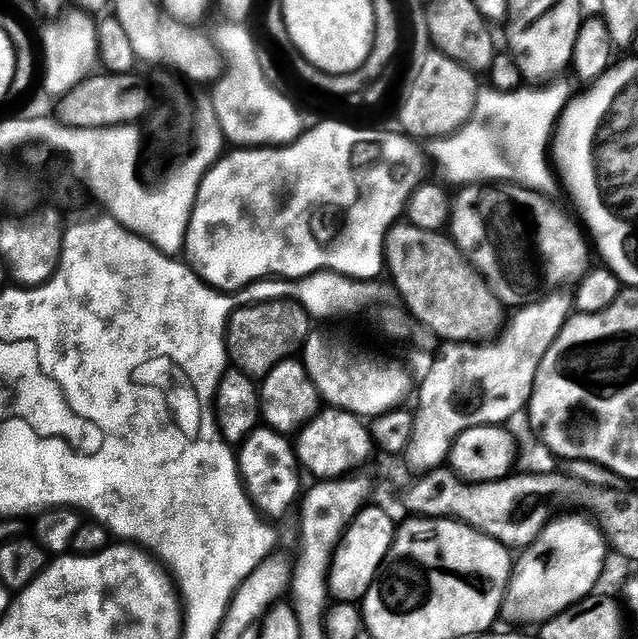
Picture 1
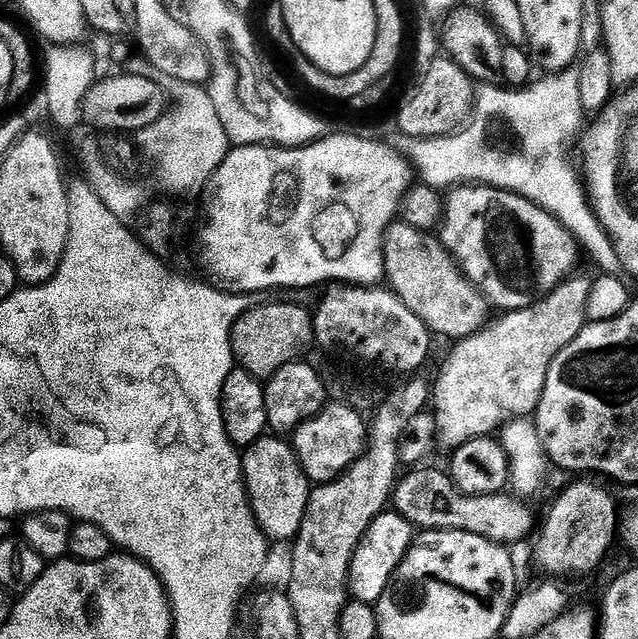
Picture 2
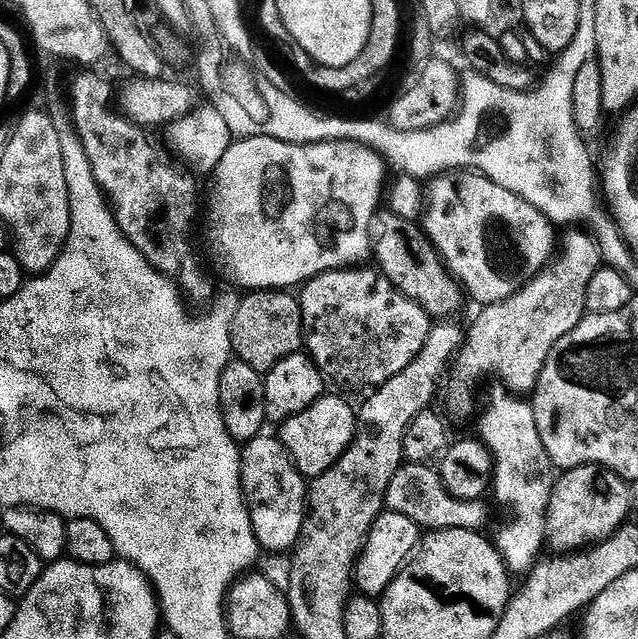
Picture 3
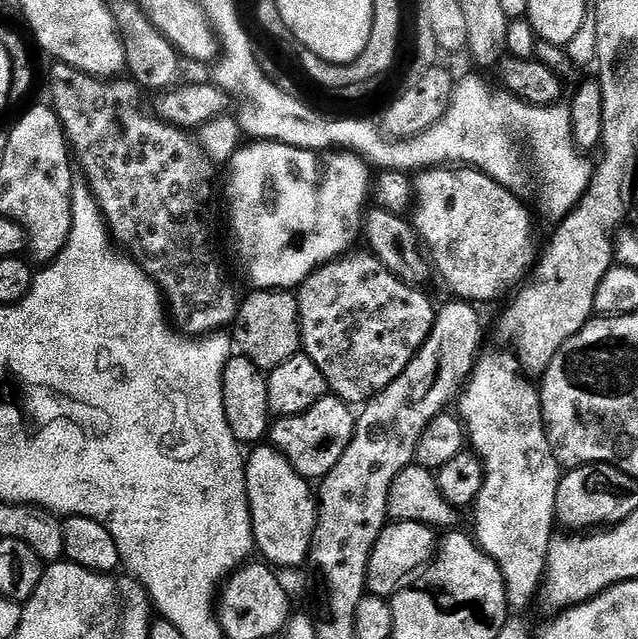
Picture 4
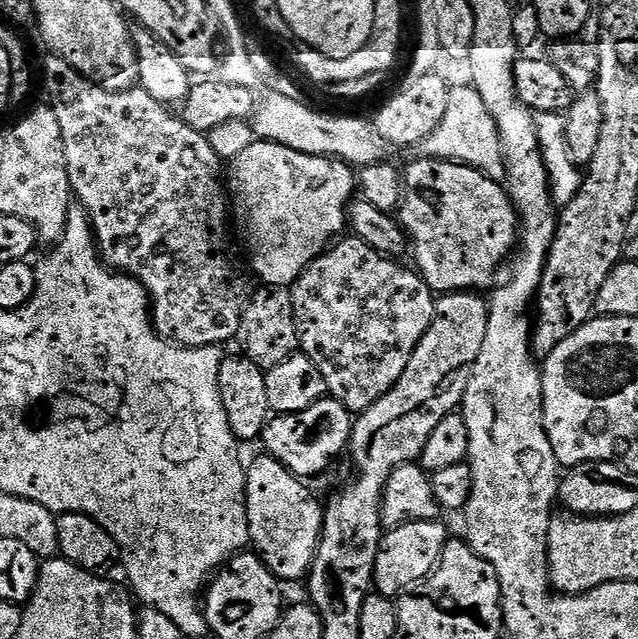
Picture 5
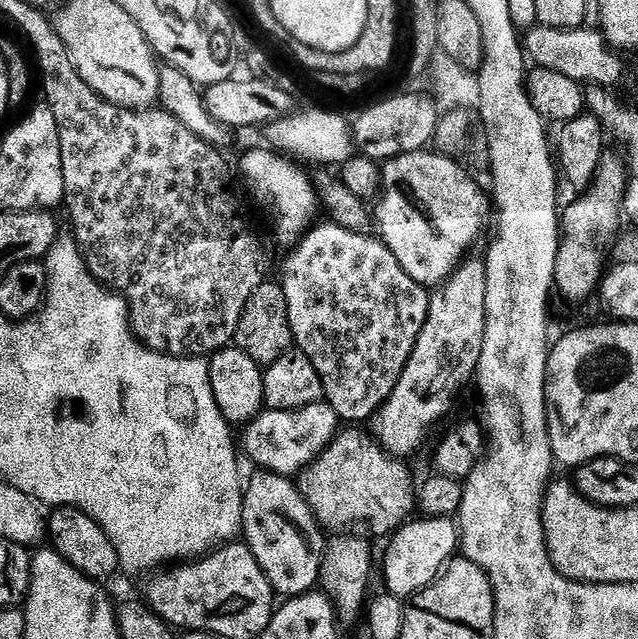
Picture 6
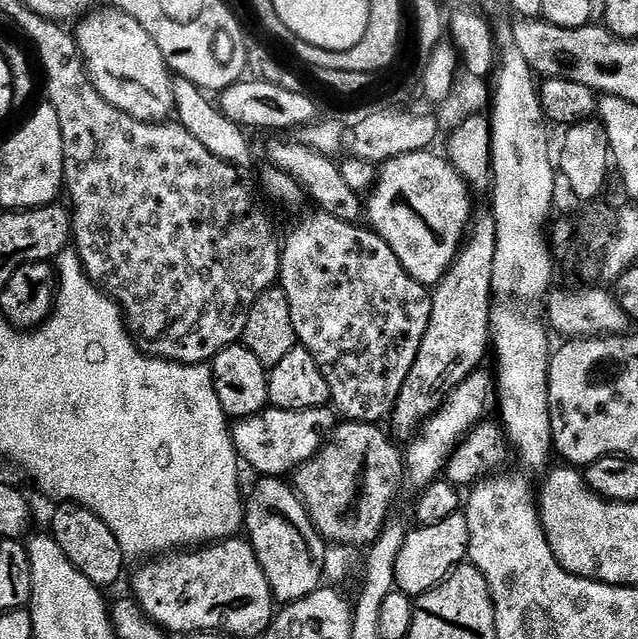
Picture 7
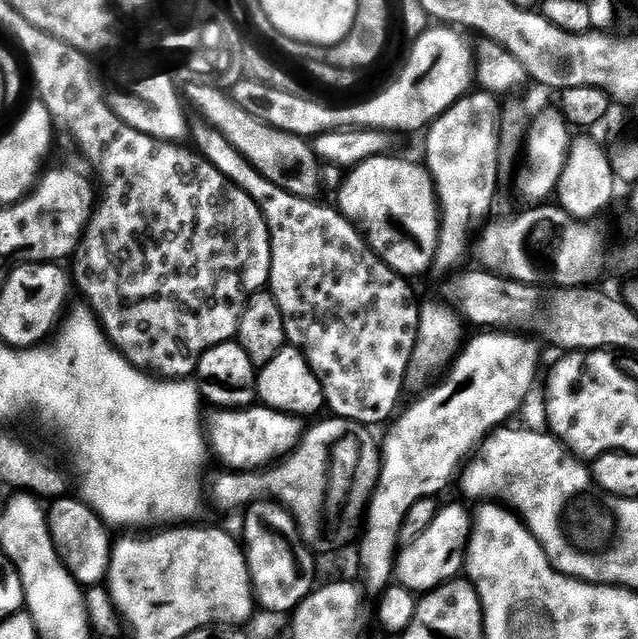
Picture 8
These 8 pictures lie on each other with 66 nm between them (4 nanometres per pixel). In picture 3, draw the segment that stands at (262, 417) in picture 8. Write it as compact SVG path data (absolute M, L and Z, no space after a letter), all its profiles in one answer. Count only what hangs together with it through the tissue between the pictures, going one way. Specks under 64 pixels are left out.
M325 396L307 408L298 416L283 421L279 425L278 438L292 455L296 469L306 478L325 476L353 446L353 441L358 435L358 412L351 408L340 396Z

